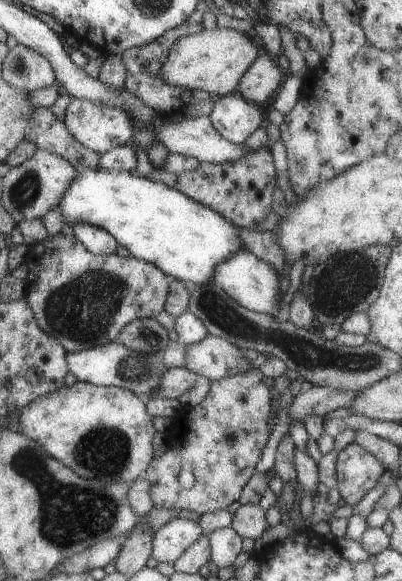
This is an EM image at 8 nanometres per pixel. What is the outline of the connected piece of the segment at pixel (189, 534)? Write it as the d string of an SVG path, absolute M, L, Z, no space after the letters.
M174 517L172 520L169 520L166 524L162 525L162 528L159 528L154 533L153 538L153 548L152 556L160 562L176 562L182 553L185 550L188 550L202 534L206 532L202 530L202 526L198 522L192 521L186 518Z

